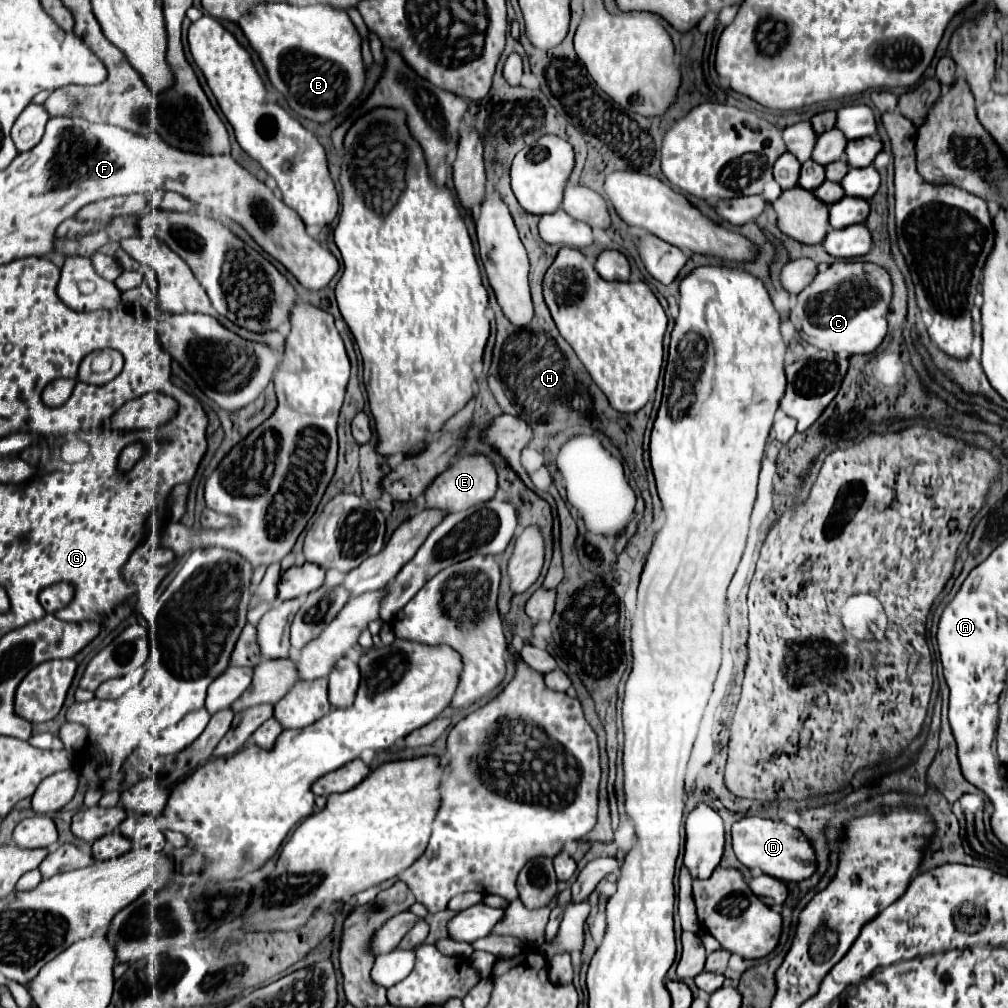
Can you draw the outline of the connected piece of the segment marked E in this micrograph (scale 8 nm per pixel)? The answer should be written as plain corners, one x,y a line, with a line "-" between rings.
466,453
466,455
458,457
442,475
438,475
434,479
434,483
426,489
426,493
424,493
426,507
440,507
440,509
446,509
448,513
462,511
476,503
484,503
484,501
492,499
496,493
496,485
498,485
496,467
492,465
492,461
478,453

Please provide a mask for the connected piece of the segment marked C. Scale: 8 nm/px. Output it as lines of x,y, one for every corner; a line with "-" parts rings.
806,257
790,261
780,273
784,289
790,295
798,295
796,307
790,313
790,321
794,323
800,337
810,345
838,355
872,353
888,331
886,315
890,313
892,301
892,279
888,271
866,261
838,261
826,271
820,271
818,275
816,273
816,263

